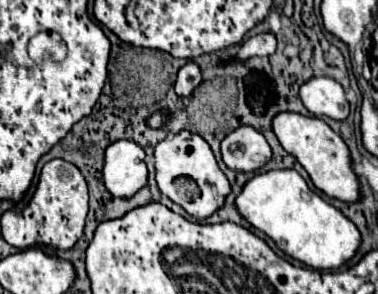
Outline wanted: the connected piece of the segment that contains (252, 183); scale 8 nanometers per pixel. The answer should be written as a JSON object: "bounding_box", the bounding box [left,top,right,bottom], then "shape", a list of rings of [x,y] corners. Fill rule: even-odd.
{"bounding_box":[236,169,362,269],"shape":[[[278,169],[252,177],[236,197],[236,207],[252,227],[270,235],[286,255],[312,269],[342,267],[356,255],[362,241],[358,227],[316,195],[294,169]]]}

